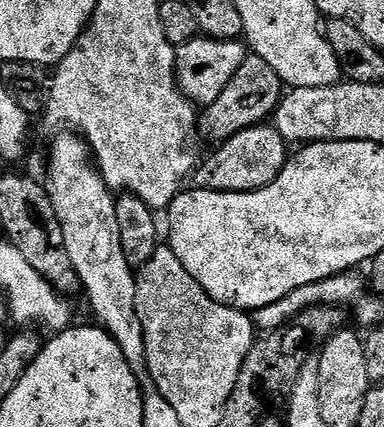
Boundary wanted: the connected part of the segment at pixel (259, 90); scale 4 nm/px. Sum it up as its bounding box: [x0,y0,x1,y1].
[199,55,283,143]

